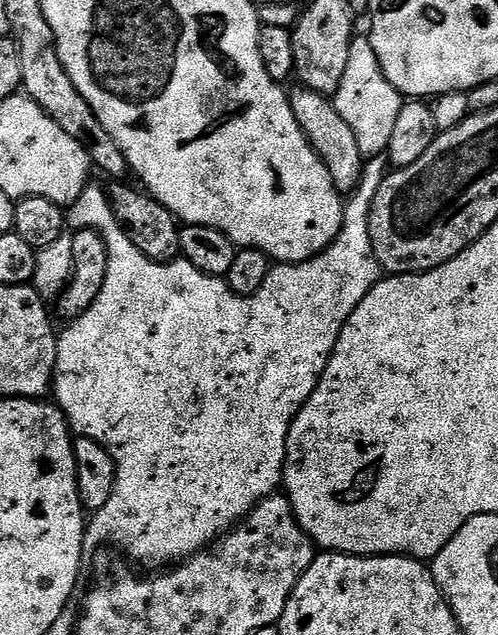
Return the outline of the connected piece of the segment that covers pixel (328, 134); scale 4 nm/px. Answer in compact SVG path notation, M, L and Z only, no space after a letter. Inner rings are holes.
M297 88L297 91L292 91L291 101L293 103L293 111L295 112L295 120L299 120L299 128L303 128L311 148L323 160L327 172L331 172L333 187L343 196L351 195L360 182L363 165L363 159L359 152L359 143L355 140L355 132L351 132L350 126L343 121L343 116L339 116L339 112L333 107L332 97L320 94L314 90Z

